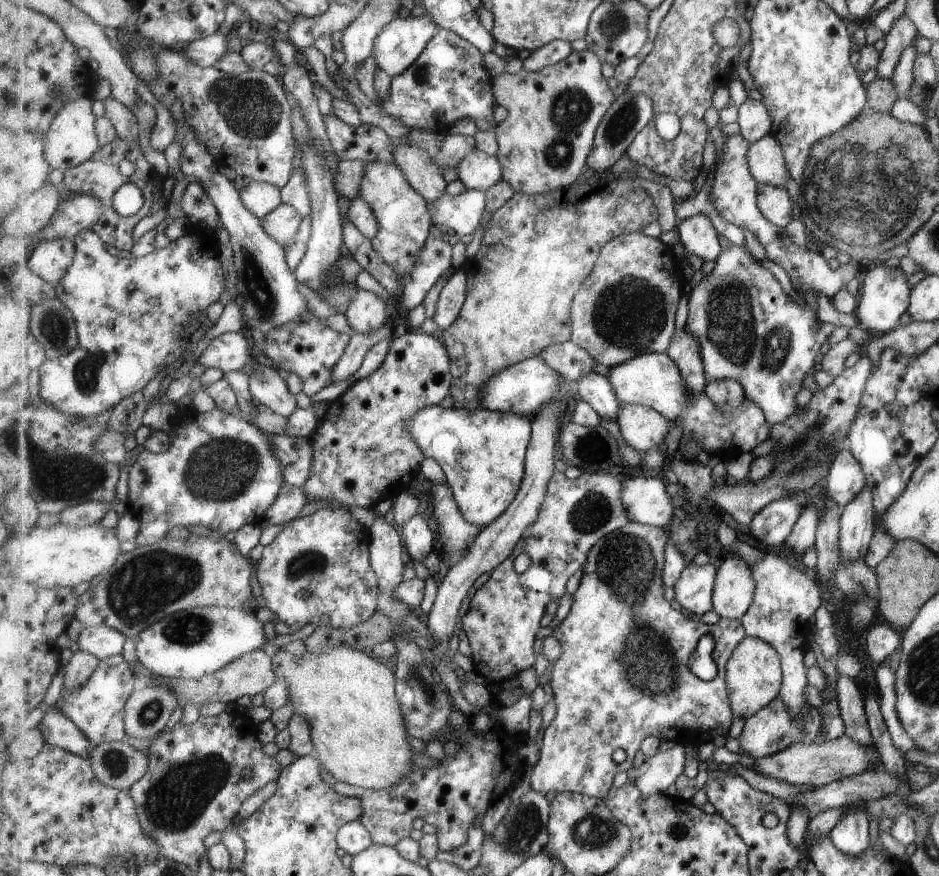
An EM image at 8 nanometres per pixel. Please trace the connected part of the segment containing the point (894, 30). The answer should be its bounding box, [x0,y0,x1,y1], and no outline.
[875,15,918,79]

